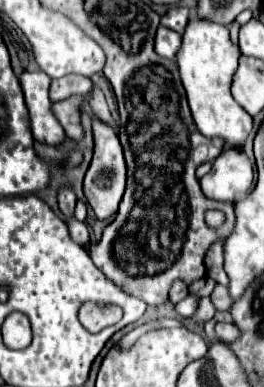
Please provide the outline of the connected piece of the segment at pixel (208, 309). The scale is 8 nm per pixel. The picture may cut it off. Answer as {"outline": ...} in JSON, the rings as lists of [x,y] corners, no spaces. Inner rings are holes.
{"outline":[[[206,296],[206,298],[202,298],[202,300],[200,300],[198,312],[192,316],[192,320],[194,320],[194,322],[204,322],[204,320],[210,320],[210,318],[214,316],[214,312],[216,312],[216,308],[214,308],[214,304],[212,304],[210,296]]]}

